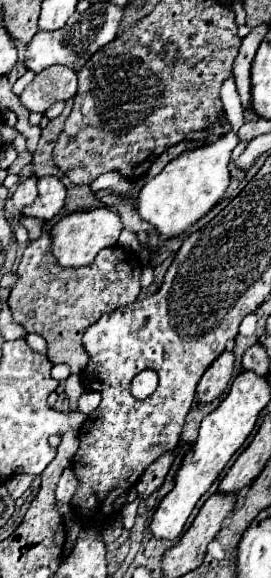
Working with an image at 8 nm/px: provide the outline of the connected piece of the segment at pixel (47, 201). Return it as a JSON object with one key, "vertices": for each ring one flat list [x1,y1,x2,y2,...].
{"vertices":[[43,176,39,178,39,196,33,204,25,206,21,210,23,216,37,218,41,222,49,222,59,214,59,210,65,204,65,186,55,176]]}

